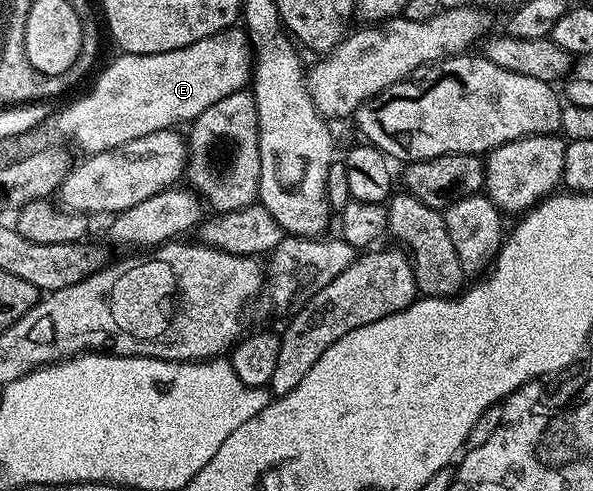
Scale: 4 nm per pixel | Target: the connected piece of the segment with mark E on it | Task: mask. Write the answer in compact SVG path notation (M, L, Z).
M230 27L223 33L199 39L199 43L191 43L175 51L122 52L117 56L121 57L115 58L101 74L96 74L97 82L90 93L83 94L78 101L71 102L62 113L60 111L56 114L58 131L67 140L74 141L82 149L82 154L102 153L131 139L151 135L160 129L172 129L193 122L200 113L207 111L207 107L211 107L211 103L219 103L219 99L227 95L242 92L250 84L254 62L250 39L237 27Z

